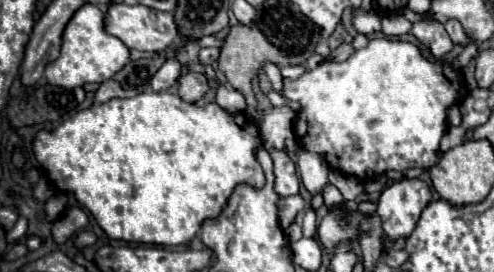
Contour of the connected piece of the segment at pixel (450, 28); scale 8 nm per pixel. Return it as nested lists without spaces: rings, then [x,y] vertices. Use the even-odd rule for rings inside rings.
[[[455,19],[449,20],[447,23],[444,24],[444,26],[451,40],[455,44],[462,44],[467,46],[470,43],[471,40],[468,39],[468,37],[466,36],[459,21]]]

